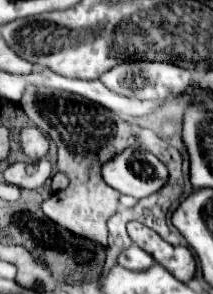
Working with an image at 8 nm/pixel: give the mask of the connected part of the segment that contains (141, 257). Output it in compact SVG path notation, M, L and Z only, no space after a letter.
M131 246L131 248L127 248L119 258L117 258L117 262L121 264L121 266L125 266L125 268L131 268L131 270L135 270L135 272L141 272L143 268L151 268L151 264L155 262L145 250L141 250L139 246Z

